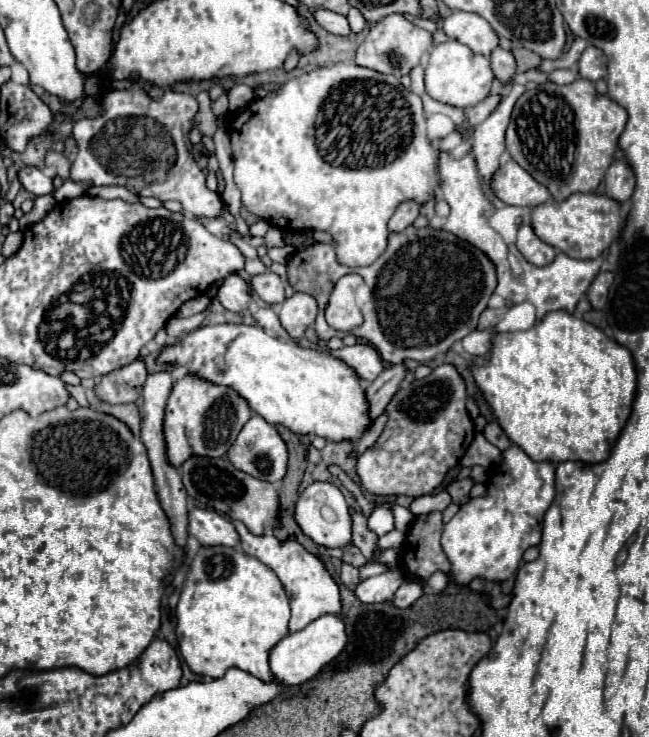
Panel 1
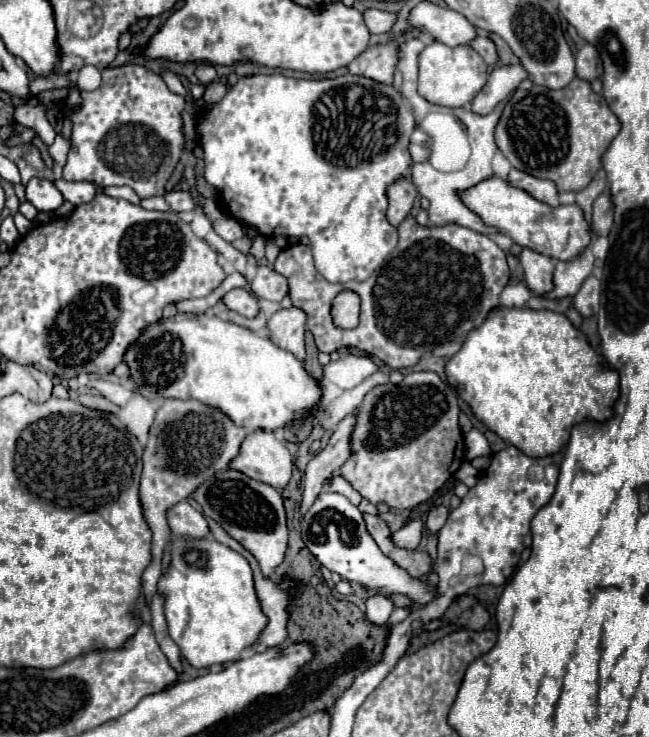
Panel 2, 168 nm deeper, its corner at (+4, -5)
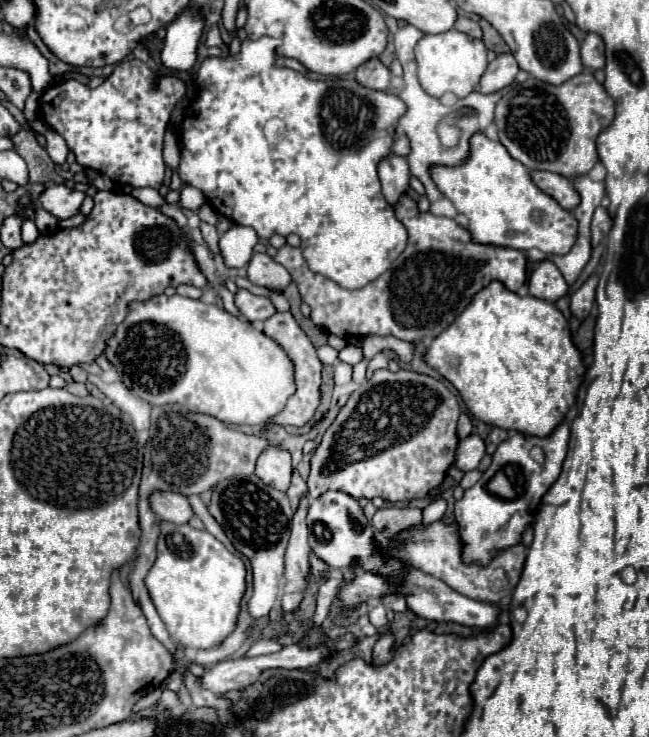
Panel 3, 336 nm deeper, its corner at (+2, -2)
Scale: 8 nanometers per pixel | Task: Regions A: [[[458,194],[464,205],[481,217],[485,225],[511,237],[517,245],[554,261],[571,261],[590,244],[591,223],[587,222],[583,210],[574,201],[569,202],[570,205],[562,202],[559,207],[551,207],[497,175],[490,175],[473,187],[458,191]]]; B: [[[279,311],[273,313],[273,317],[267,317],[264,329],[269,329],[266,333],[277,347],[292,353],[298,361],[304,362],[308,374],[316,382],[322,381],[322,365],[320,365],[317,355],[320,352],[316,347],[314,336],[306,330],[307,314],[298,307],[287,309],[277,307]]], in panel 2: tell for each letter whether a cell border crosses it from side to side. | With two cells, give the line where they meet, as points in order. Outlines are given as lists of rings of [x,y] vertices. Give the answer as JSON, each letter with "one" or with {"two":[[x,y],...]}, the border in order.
{"A":"one","B":{"two":[[306,330],[303,336],[305,342],[304,362]]}}

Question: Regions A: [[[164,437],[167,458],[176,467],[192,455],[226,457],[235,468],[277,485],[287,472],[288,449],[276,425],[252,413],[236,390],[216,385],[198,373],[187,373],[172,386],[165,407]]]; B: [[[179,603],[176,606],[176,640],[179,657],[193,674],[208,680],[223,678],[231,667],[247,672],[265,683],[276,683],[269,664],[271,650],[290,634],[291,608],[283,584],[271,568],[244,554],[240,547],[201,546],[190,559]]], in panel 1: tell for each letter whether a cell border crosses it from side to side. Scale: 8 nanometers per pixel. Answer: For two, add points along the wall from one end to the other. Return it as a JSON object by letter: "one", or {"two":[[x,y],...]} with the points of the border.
{"A":{"two":[[252,413],[229,446],[225,454],[226,456]]},"B":"one"}

